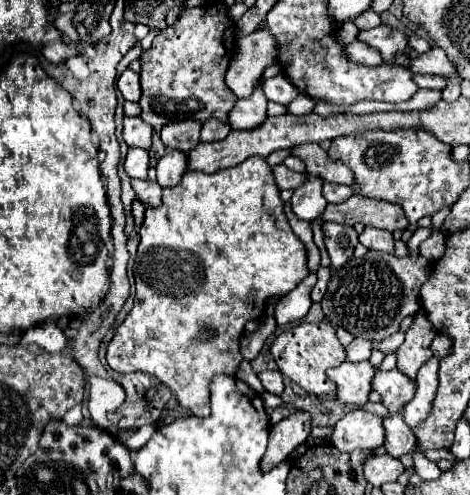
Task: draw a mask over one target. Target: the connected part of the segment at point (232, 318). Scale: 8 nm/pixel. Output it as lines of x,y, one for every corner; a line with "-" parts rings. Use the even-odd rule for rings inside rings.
249,157
243,163
229,167
229,169
221,169
215,171
211,175
201,173
201,171
187,171
183,175
183,181
175,187
167,187
163,189
163,203
161,207
147,207
145,211
145,221
139,229
141,235
141,243
137,249
137,259
135,259
135,303
133,309
127,313
125,321
117,327
115,337
109,343
107,349
107,363
113,371
119,373
133,373
133,371
143,371
149,375
159,377
167,387
173,389
177,401
181,407
189,409
193,415
197,417
207,417
211,413
209,409
209,383
213,379
213,375
217,373
227,373
227,375
235,375
239,363
243,361
241,353
239,353
239,339
243,333
243,325
251,319
259,319
263,315
265,303
273,297
283,297
285,293
289,293
301,279
305,279
305,275
309,273
307,269
307,253
303,243
299,241
299,237
291,231
287,217
283,213
283,201
279,197
279,189
275,185
271,167
267,165
267,161
263,157

